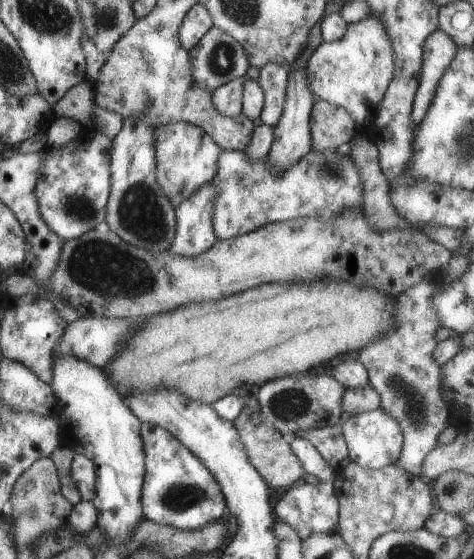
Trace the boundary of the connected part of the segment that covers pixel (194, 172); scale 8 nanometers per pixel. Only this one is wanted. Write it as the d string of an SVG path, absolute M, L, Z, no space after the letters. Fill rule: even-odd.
M187 122L157 126L154 136L157 183L175 209L177 204L191 197L202 185L213 181L222 147L201 126Z

